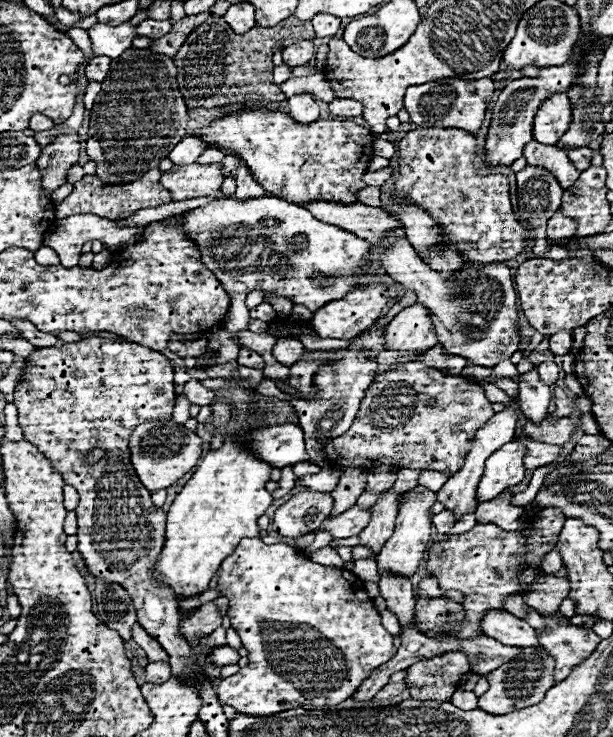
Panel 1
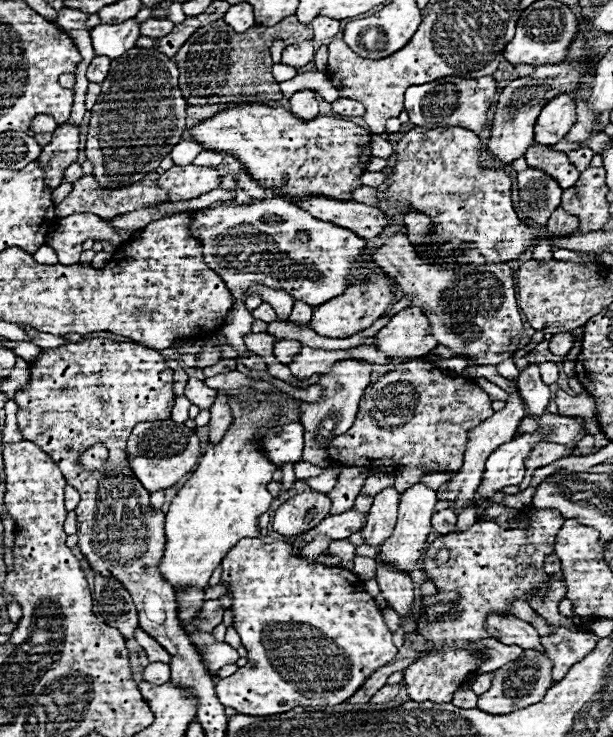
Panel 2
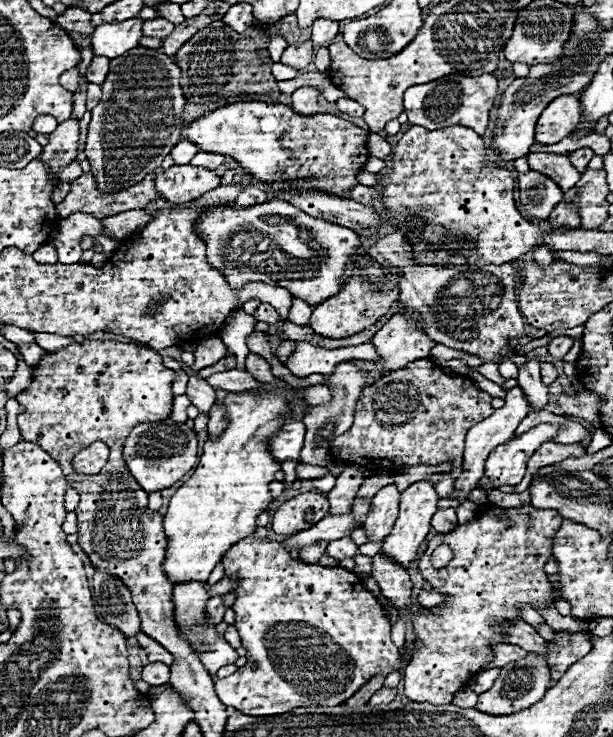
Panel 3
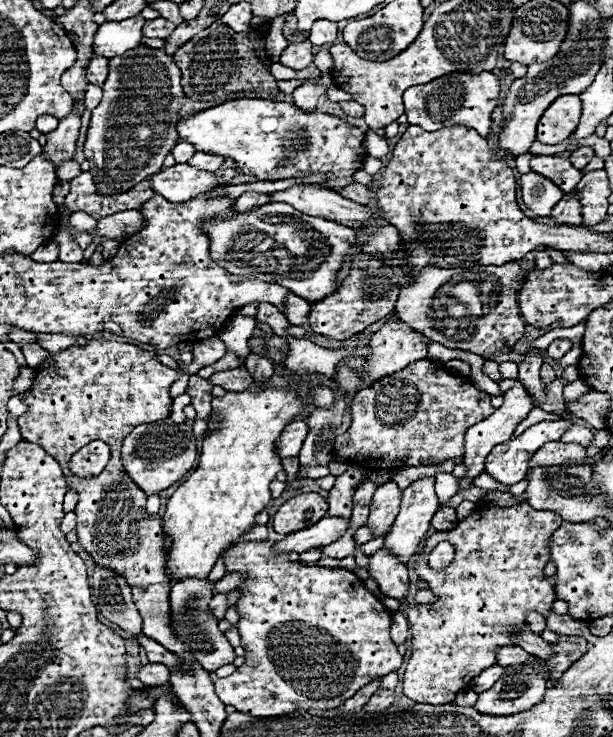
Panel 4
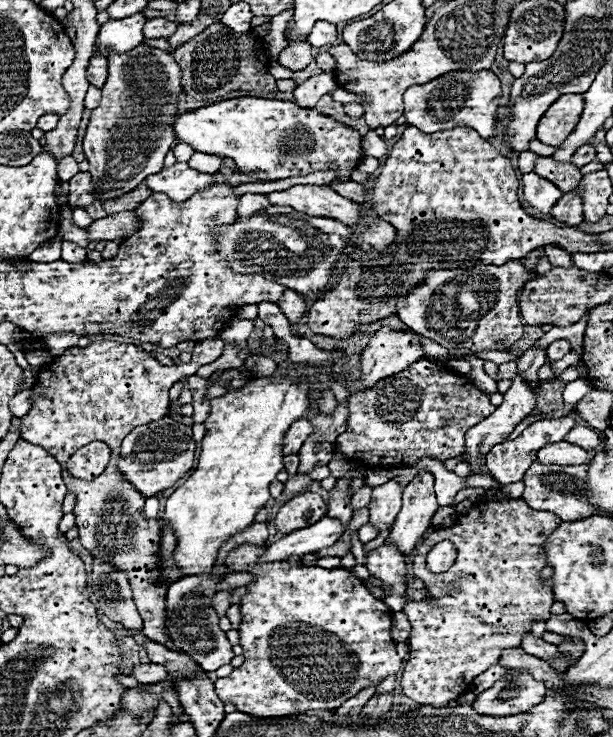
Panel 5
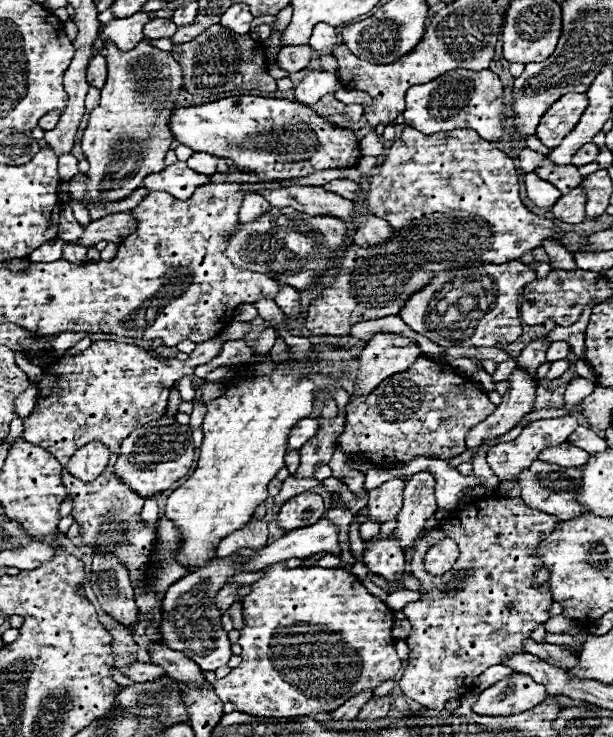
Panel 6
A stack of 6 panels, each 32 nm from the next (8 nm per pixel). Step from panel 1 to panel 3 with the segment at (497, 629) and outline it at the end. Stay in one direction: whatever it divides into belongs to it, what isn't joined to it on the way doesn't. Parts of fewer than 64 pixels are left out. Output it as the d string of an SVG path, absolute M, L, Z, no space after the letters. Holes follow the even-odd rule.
M516 620L516 624L498 624L498 628L504 628L504 636L508 636L508 644L520 646L528 652L538 652L542 656L548 654L544 640L524 620Z

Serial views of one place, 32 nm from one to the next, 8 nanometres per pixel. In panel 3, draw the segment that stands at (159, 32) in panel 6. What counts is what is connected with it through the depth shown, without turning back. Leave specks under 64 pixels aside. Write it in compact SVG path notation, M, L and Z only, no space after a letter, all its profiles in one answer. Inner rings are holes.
M154 18L154 20L146 20L142 24L142 34L150 36L150 38L164 38L174 30L174 24L168 22L166 18Z

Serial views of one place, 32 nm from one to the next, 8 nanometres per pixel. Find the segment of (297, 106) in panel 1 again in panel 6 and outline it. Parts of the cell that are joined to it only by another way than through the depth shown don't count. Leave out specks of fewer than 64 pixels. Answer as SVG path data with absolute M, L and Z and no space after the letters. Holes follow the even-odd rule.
M310 72L294 90L296 94L296 102L310 106L316 104L320 100L320 96L328 94L328 92L336 92L340 88L340 82L334 74L326 74L326 72Z

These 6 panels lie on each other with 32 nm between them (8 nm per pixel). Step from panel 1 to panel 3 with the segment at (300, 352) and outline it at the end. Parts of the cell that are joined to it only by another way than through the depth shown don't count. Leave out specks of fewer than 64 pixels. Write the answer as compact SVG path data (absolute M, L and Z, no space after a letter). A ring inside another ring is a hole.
M284 340L284 342L276 348L276 358L278 358L280 362L288 362L288 358L294 354L294 350L296 350L296 342L294 342L294 340Z

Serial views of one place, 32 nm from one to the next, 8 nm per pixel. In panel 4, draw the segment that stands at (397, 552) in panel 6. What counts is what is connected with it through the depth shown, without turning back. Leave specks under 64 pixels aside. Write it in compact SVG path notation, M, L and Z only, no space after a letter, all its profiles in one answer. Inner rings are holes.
M378 550L370 556L370 576L378 582L380 590L388 598L400 600L400 604L406 604L410 598L410 580L408 580L408 568L392 556L388 550Z

